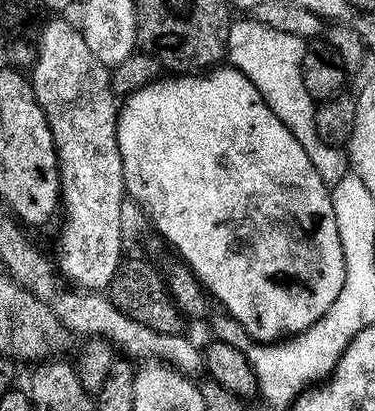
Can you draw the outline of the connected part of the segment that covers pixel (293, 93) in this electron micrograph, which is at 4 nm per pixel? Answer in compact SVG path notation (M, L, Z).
M237 18L230 29L226 59L231 66L238 68L246 77L250 77L254 89L262 93L266 105L270 105L278 121L282 121L282 125L286 125L286 129L294 133L298 145L306 149L310 165L314 165L314 169L324 178L329 188L336 189L336 186L343 181L349 164L346 162L345 152L343 155L340 152L343 150L337 144L327 143L324 140L321 128L317 124L317 104L303 84L302 61L305 50L306 43L303 38L272 29L264 21L259 23L256 19Z

